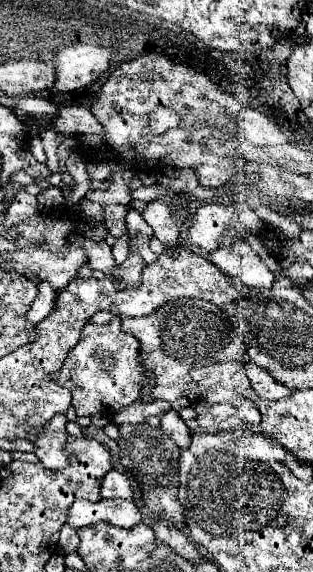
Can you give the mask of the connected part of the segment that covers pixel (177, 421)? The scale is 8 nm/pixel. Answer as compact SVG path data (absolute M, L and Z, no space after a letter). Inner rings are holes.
M174 411L162 413L160 427L176 441L176 445L180 449L186 449L190 445L190 429L186 427L186 423L180 419L178 413L174 413Z

